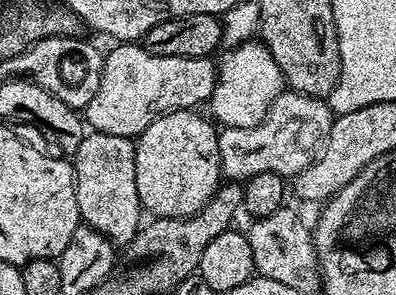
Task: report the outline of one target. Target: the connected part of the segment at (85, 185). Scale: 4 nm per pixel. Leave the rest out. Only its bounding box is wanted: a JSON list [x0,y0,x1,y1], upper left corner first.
[73,131,141,245]

